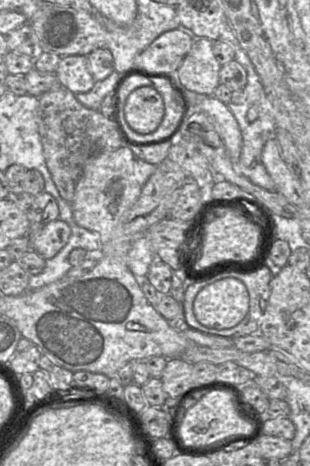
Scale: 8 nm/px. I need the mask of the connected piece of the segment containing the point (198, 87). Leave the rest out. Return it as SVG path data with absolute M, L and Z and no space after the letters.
M197 38L174 74L181 86L193 95L212 95L220 84L221 64L213 54L213 41Z

